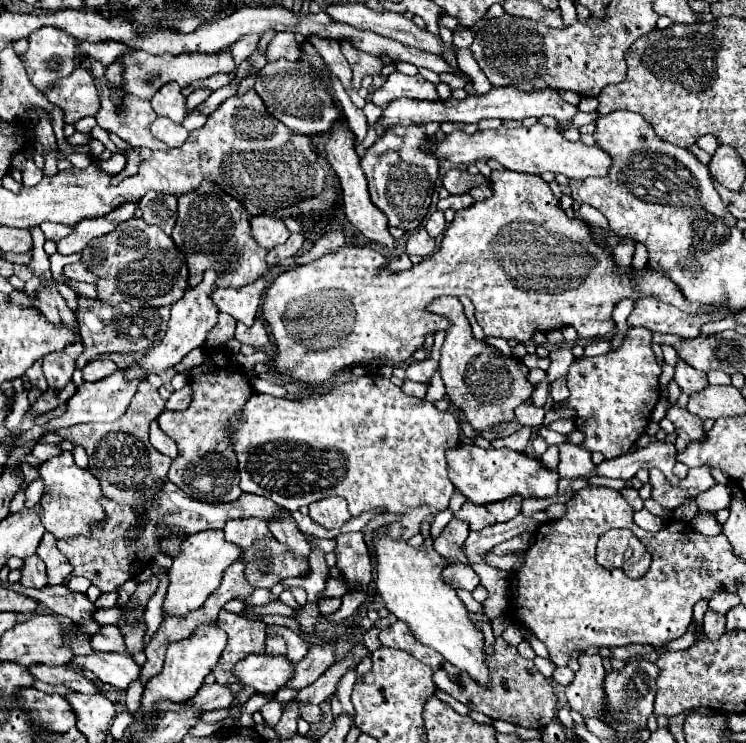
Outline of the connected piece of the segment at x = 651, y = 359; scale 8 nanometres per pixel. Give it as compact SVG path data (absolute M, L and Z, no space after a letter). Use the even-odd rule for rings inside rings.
M630 328L616 352L578 358L570 364L570 398L564 406L576 412L576 428L586 434L582 446L590 452L602 452L608 460L624 456L650 424L654 406L660 400L660 374L662 368L652 352L652 332L644 328Z

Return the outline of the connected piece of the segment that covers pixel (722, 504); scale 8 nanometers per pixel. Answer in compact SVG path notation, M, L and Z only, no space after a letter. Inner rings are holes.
M714 486L712 490L706 490L704 494L700 494L700 498L696 498L698 510L710 514L728 508L728 502L730 502L730 492L726 490L726 486Z

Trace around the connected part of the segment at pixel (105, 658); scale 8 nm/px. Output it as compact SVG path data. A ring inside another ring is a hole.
M94 652L92 656L76 656L72 658L70 668L86 668L94 672L98 680L118 690L126 690L140 674L140 666L134 662L132 654L124 652Z

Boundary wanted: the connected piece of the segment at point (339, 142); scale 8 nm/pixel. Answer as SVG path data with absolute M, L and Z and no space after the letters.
M346 122L336 124L330 132L328 132L328 142L326 142L326 158L330 162L330 166L336 170L338 178L340 178L340 186L342 186L342 194L344 194L344 212L346 218L372 242L378 242L382 246L386 246L388 254L392 256L392 252L396 250L398 242L392 238L392 234L388 232L388 222L384 218L384 214L380 210L376 210L376 206L372 206L370 198L368 198L368 186L366 186L366 178L364 172L360 170L360 158L354 150L354 134L348 130Z

